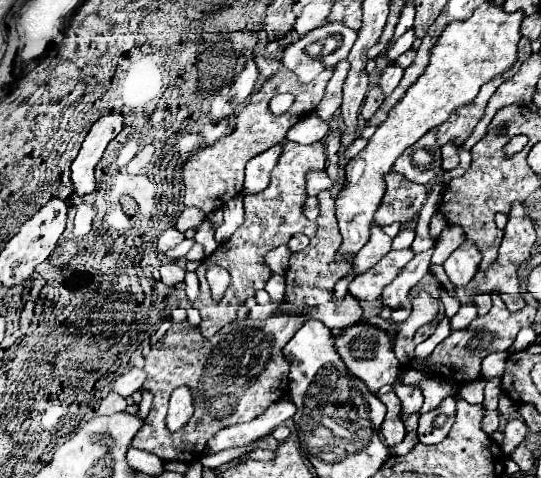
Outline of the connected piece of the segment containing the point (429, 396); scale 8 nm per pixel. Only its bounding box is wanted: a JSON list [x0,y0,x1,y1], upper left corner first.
[400,369,452,413]

